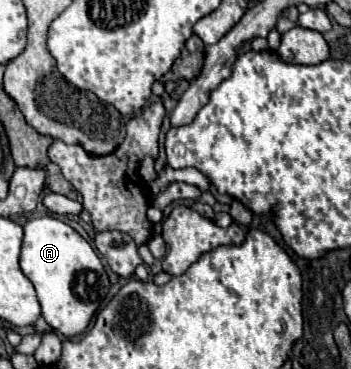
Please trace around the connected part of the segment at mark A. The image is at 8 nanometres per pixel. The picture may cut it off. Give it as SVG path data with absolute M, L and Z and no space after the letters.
M50 215L30 219L24 225L20 267L38 293L46 323L66 339L86 331L104 293L110 289L104 265L92 245L70 225Z

